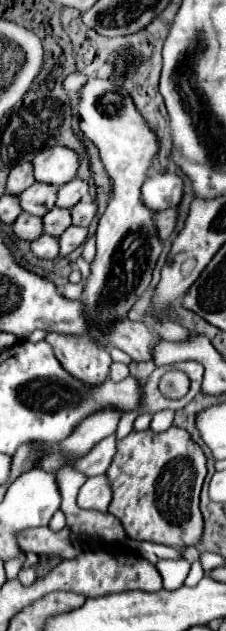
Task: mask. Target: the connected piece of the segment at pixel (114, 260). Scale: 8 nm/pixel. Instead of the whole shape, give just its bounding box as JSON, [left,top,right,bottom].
[80,80,162,326]

